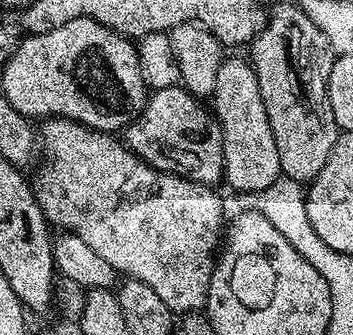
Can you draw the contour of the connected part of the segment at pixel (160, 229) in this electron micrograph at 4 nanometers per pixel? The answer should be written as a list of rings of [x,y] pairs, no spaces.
[[[46,118],[42,126],[45,127],[40,127],[39,134],[43,139],[44,150],[46,146],[46,162],[45,167],[38,172],[37,179],[35,177],[32,179],[31,185],[34,194],[37,195],[39,208],[50,227],[66,234],[79,236],[79,240],[83,240],[83,244],[89,245],[94,252],[99,252],[99,256],[103,256],[103,260],[107,260],[107,264],[111,264],[111,268],[115,268],[118,275],[147,284],[172,312],[184,316],[204,311],[205,301],[209,298],[209,285],[215,259],[219,254],[219,243],[223,238],[223,223],[226,221],[225,214],[221,211],[221,198],[216,194],[218,191],[214,187],[205,186],[202,182],[193,182],[190,178],[181,178],[177,174],[156,170],[151,164],[147,164],[139,156],[135,156],[135,152],[131,152],[120,137],[104,130],[91,130],[83,124],[72,122],[70,118]]]

